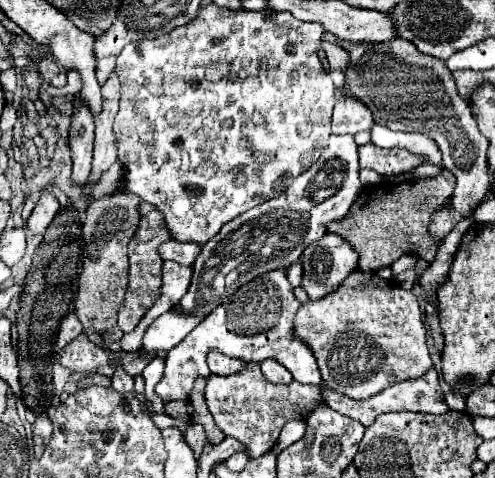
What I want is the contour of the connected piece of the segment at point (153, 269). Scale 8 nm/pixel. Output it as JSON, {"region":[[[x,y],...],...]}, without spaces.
{"region":[[[150,211],[146,217],[140,219],[138,231],[134,233],[132,241],[128,243],[128,257],[130,257],[130,275],[128,275],[128,289],[126,289],[126,299],[118,311],[118,327],[124,333],[130,333],[140,317],[148,311],[148,305],[156,301],[160,295],[160,269],[162,269],[162,259],[158,255],[158,247],[168,241],[168,229],[164,225],[164,217],[160,213]]]}

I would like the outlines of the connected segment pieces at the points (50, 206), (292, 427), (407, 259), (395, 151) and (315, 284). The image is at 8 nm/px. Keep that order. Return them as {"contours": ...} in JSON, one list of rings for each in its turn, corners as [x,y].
{"contours":[[[[44,191],[28,219],[28,229],[30,233],[34,235],[42,235],[46,231],[46,227],[52,223],[52,219],[56,217],[56,213],[60,211],[60,203],[56,199],[54,193],[50,191]]],[[[304,419],[290,421],[288,425],[284,425],[284,429],[282,429],[280,437],[278,437],[278,445],[276,445],[272,451],[274,451],[274,453],[280,453],[282,449],[286,449],[286,447],[290,447],[292,443],[300,441],[300,439],[304,437],[304,433],[306,433],[306,421],[304,421]]],[[[404,255],[404,257],[400,257],[398,261],[394,261],[394,265],[392,265],[392,271],[394,271],[394,275],[398,275],[398,273],[402,273],[402,271],[406,271],[406,269],[414,267],[416,263],[418,263],[418,257]]],[[[366,143],[364,147],[360,147],[360,167],[374,169],[382,177],[408,173],[422,163],[428,163],[428,157],[416,155],[416,153],[400,149],[400,147],[392,147],[386,151],[372,143]]],[[[326,233],[320,241],[308,245],[302,265],[304,291],[310,299],[320,299],[336,291],[352,269],[358,269],[358,253],[340,235]]]]}

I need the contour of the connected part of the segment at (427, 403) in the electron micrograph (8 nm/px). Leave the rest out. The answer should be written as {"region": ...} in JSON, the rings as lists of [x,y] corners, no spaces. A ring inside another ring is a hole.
{"region":[[[430,367],[422,377],[418,379],[410,379],[410,381],[400,381],[380,393],[376,393],[376,397],[370,399],[350,399],[346,395],[340,395],[328,387],[322,387],[322,399],[326,405],[330,405],[334,411],[352,417],[356,421],[362,421],[364,427],[370,427],[378,415],[382,413],[390,413],[390,411],[416,411],[416,413],[432,413],[432,415],[442,415],[448,409],[442,409],[442,389],[438,383],[438,373],[434,367]]]}

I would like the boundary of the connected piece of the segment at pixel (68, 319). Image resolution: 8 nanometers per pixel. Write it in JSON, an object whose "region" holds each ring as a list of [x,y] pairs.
{"region":[[[68,313],[60,325],[60,331],[58,331],[58,337],[56,337],[56,343],[60,347],[68,345],[72,339],[76,339],[78,335],[82,333],[82,325],[80,321],[74,317],[74,313]]]}

